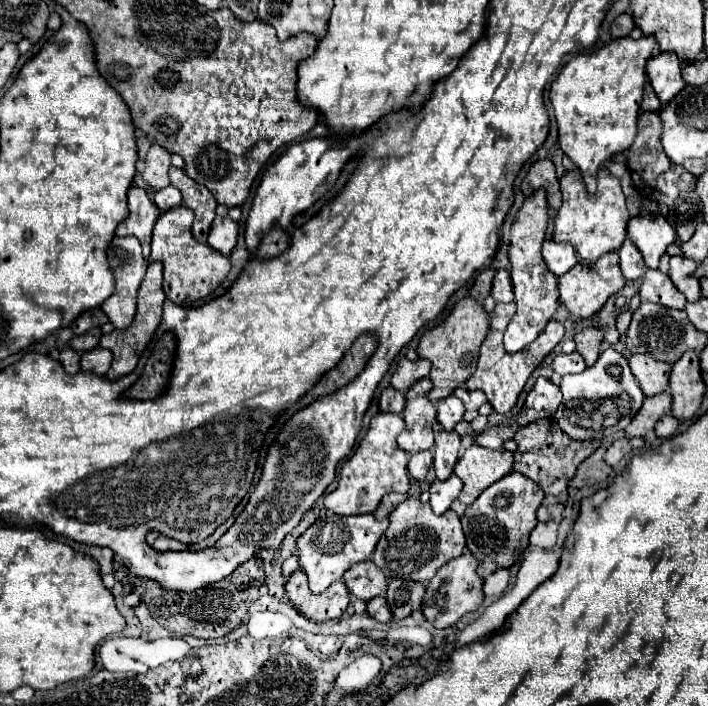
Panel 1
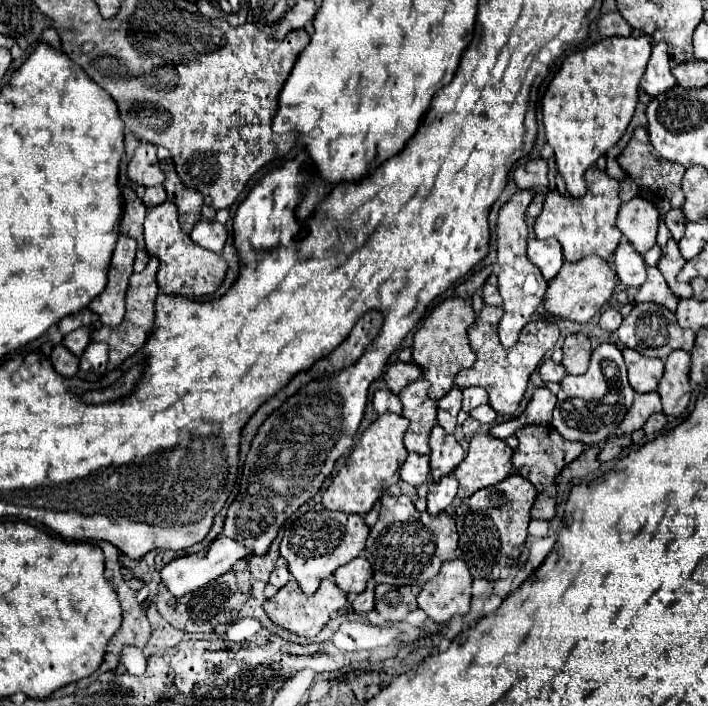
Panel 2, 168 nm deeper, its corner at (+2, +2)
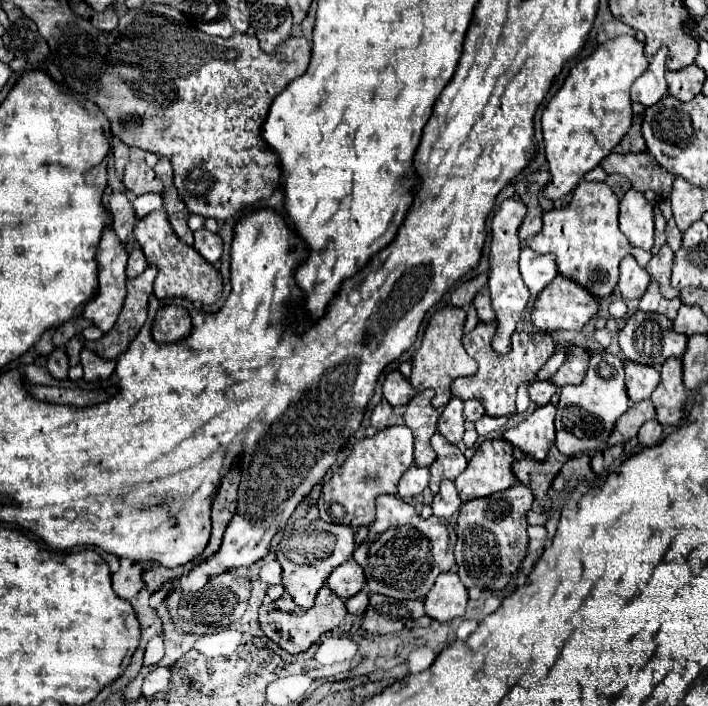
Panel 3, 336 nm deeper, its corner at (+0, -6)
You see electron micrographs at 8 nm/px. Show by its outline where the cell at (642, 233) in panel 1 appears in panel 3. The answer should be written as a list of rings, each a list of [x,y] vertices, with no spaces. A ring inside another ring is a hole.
[[[629,189],[619,207],[619,229],[633,247],[649,251],[653,247],[653,205],[643,193]]]

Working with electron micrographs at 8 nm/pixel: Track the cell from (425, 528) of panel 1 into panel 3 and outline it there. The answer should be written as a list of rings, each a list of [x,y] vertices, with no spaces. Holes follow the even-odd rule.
[[[379,495],[377,519],[369,527],[369,535],[355,549],[353,559],[363,567],[369,593],[381,593],[393,599],[425,599],[439,573],[451,571],[455,565],[453,547],[455,529],[437,519],[423,519],[399,495]]]

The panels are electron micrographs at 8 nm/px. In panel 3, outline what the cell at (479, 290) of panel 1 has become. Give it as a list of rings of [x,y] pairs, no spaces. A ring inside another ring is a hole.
[[[479,273],[479,275],[475,275],[473,279],[463,281],[463,283],[451,293],[451,303],[453,303],[455,307],[467,307],[467,305],[471,305],[475,293],[477,293],[483,285],[487,285],[487,275],[485,275],[485,273]]]

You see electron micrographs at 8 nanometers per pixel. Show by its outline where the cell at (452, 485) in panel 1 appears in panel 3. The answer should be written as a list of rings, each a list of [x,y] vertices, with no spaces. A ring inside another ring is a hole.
[[[443,479],[441,491],[435,495],[431,507],[433,507],[433,515],[441,517],[441,519],[449,519],[461,507],[461,499],[457,495],[457,489],[455,489],[453,481]]]

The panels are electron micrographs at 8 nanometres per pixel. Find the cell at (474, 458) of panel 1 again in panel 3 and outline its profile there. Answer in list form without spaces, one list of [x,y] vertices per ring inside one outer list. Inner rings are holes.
[[[485,439],[481,443],[481,447],[475,451],[467,469],[455,479],[455,487],[457,487],[459,497],[463,501],[471,501],[475,497],[487,497],[491,493],[513,487],[517,483],[515,475],[511,471],[513,461],[515,461],[515,457],[513,457],[513,445],[511,443],[507,443],[505,439]]]

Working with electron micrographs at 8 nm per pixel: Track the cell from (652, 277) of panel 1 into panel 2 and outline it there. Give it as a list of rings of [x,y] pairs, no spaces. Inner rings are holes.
[[[647,267],[647,281],[641,285],[639,293],[635,295],[635,303],[645,303],[645,301],[665,305],[669,311],[677,309],[679,299],[669,291],[669,285],[665,283],[657,267]]]

